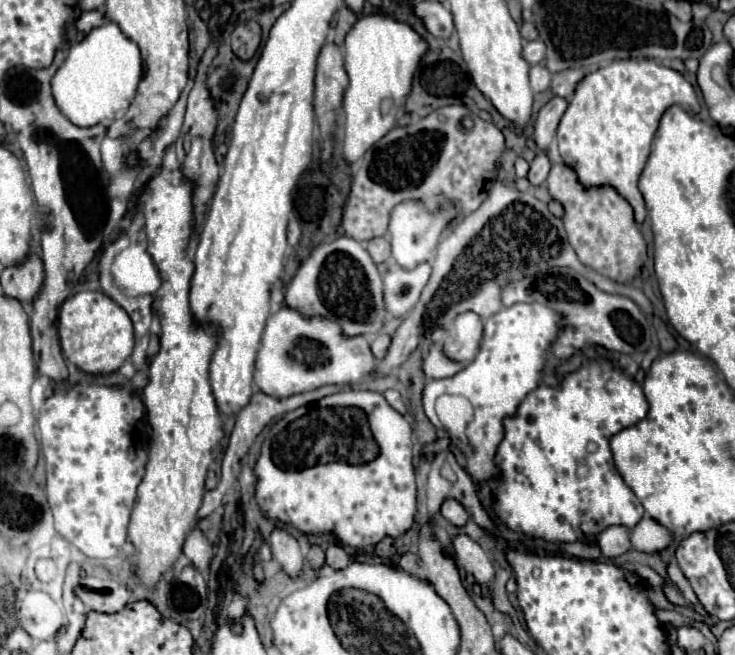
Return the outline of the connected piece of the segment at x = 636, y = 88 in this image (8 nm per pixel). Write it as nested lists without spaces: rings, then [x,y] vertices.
[[[647,59],[613,61],[583,77],[557,129],[557,141],[561,143],[559,155],[563,163],[577,173],[579,183],[585,189],[615,187],[633,207],[639,225],[645,221],[647,213],[637,181],[651,153],[659,119],[671,105],[681,105],[689,115],[699,113],[697,95],[681,73],[659,67]]]

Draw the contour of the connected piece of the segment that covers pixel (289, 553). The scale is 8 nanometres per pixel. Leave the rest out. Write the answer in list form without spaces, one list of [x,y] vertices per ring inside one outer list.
[[[275,527],[271,531],[269,545],[271,545],[271,551],[273,551],[273,559],[283,567],[285,573],[289,573],[291,577],[301,573],[303,555],[301,555],[297,539],[291,533],[287,533],[285,529]]]

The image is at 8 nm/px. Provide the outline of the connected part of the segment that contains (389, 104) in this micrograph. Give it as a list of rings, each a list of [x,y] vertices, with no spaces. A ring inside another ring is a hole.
[[[383,13],[361,15],[347,33],[345,71],[349,75],[349,85],[343,99],[345,123],[341,131],[341,153],[349,165],[361,159],[363,153],[395,125],[425,49],[427,43],[409,25]]]

